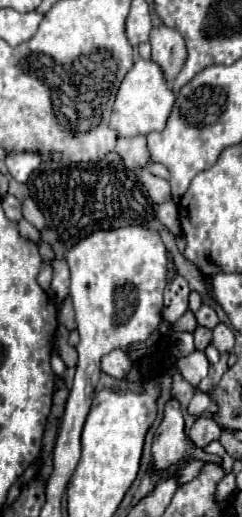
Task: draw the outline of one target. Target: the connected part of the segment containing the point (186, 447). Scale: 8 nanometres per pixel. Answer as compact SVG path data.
M177 399L169 401L165 407L165 417L155 433L153 455L151 455L151 471L159 473L173 465L179 465L185 459L197 457L205 462L222 465L223 460L218 455L208 454L195 447L185 435L184 417L181 415Z

